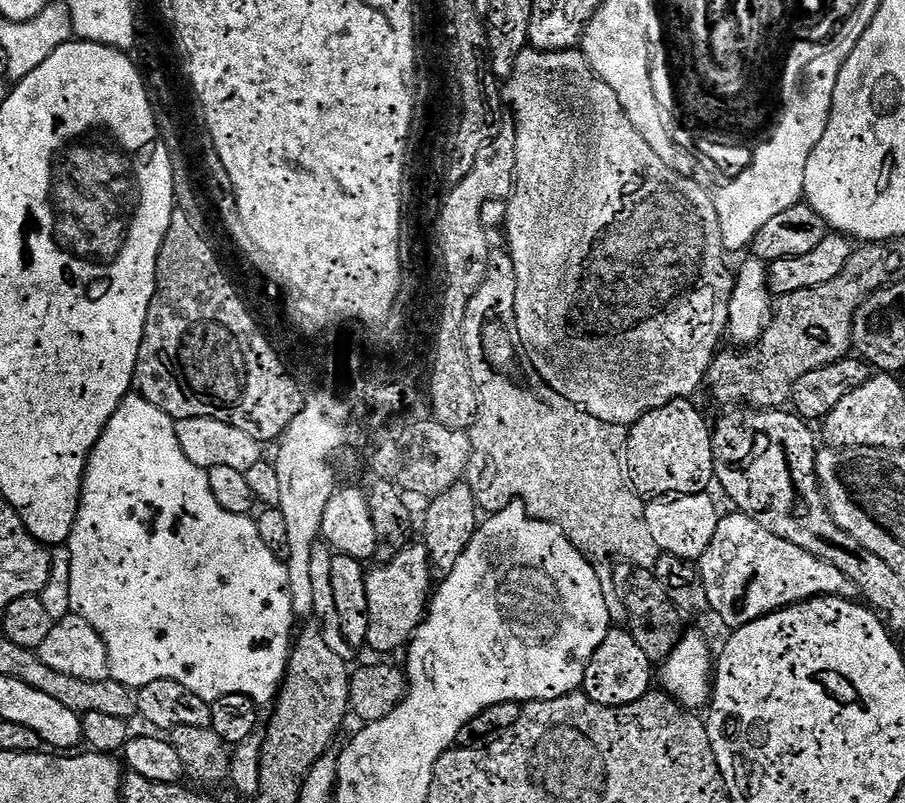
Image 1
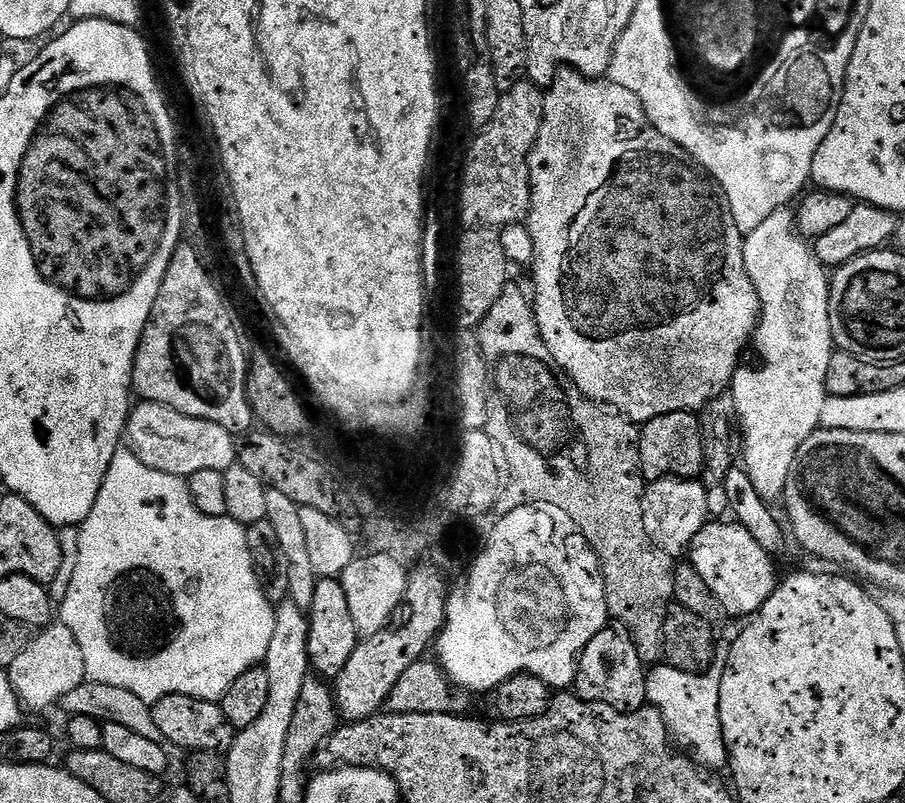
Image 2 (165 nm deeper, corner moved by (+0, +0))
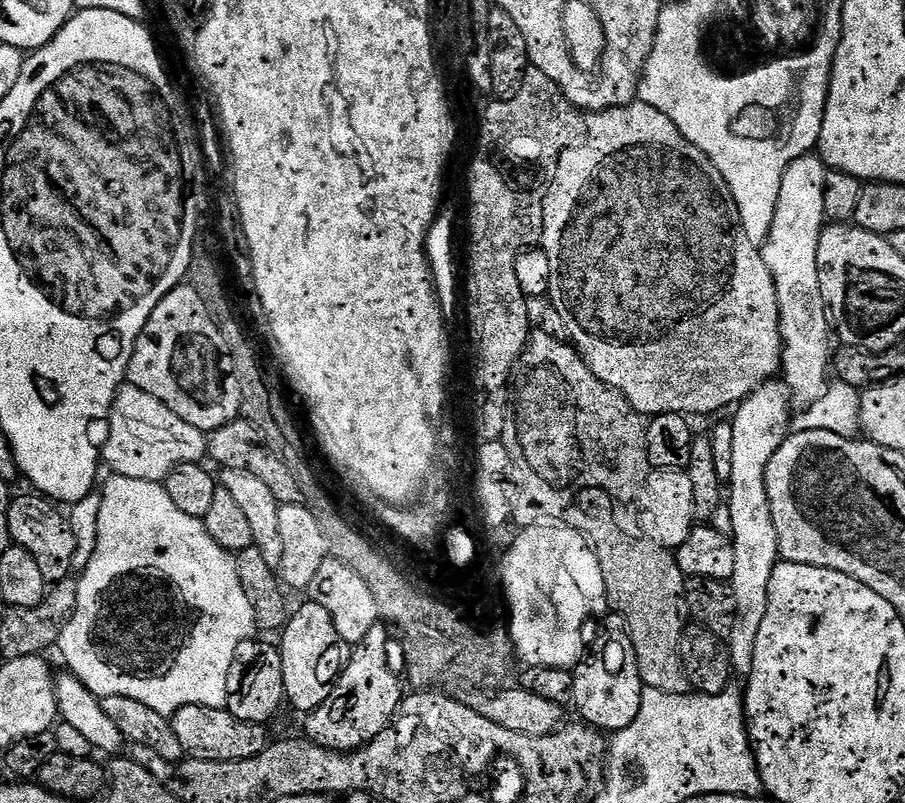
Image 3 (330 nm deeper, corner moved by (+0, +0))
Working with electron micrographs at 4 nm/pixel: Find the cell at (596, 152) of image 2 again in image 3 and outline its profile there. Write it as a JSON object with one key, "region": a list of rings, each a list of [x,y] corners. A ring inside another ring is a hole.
{"region":[[[629,102],[618,108],[607,108],[604,112],[591,113],[586,120],[586,139],[583,144],[584,148],[573,146],[561,152],[558,170],[554,174],[552,185],[548,188],[548,193],[544,199],[542,249],[550,260],[550,280],[546,296],[548,300],[552,299],[552,304],[556,307],[556,312],[560,315],[565,330],[568,331],[569,337],[567,336],[567,339],[580,353],[581,358],[586,362],[586,366],[590,366],[592,373],[606,386],[621,392],[630,402],[630,406],[634,406],[634,410],[645,418],[670,414],[671,412],[678,412],[682,416],[695,418],[695,416],[704,416],[707,412],[716,412],[719,408],[730,407],[729,409],[731,409],[733,406],[739,405],[740,401],[745,400],[755,388],[761,388],[781,371],[782,345],[780,342],[780,311],[776,301],[776,283],[766,266],[763,251],[754,242],[750,242],[750,238],[746,238],[746,230],[742,230],[740,211],[734,202],[734,194],[730,194],[730,186],[726,182],[726,178],[722,174],[718,174],[718,166],[714,162],[710,162],[710,158],[706,154],[702,154],[702,150],[698,146],[694,146],[694,142],[685,138],[678,130],[678,126],[674,126],[674,122],[670,122],[670,118],[666,118],[666,114],[662,114],[662,110],[654,110],[654,106],[649,104]]]}

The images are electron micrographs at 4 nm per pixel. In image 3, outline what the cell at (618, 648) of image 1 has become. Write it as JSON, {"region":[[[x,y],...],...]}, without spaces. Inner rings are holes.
{"region":[[[615,622],[609,628],[604,628],[596,636],[596,641],[591,641],[590,647],[585,651],[584,657],[576,665],[572,672],[574,678],[574,698],[571,707],[576,708],[576,712],[583,723],[599,730],[604,734],[615,734],[634,722],[638,718],[638,710],[642,706],[642,694],[645,686],[642,678],[638,674],[638,662],[634,654],[632,639],[629,638],[623,623]]]}

